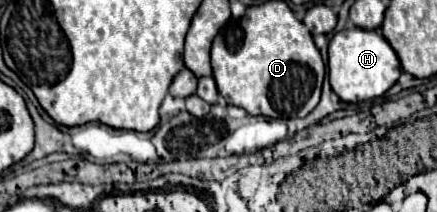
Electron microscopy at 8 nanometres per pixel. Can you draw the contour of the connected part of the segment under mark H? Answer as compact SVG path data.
M346 27L336 33L328 47L328 79L332 91L346 103L360 103L384 95L400 77L400 61L380 31Z

